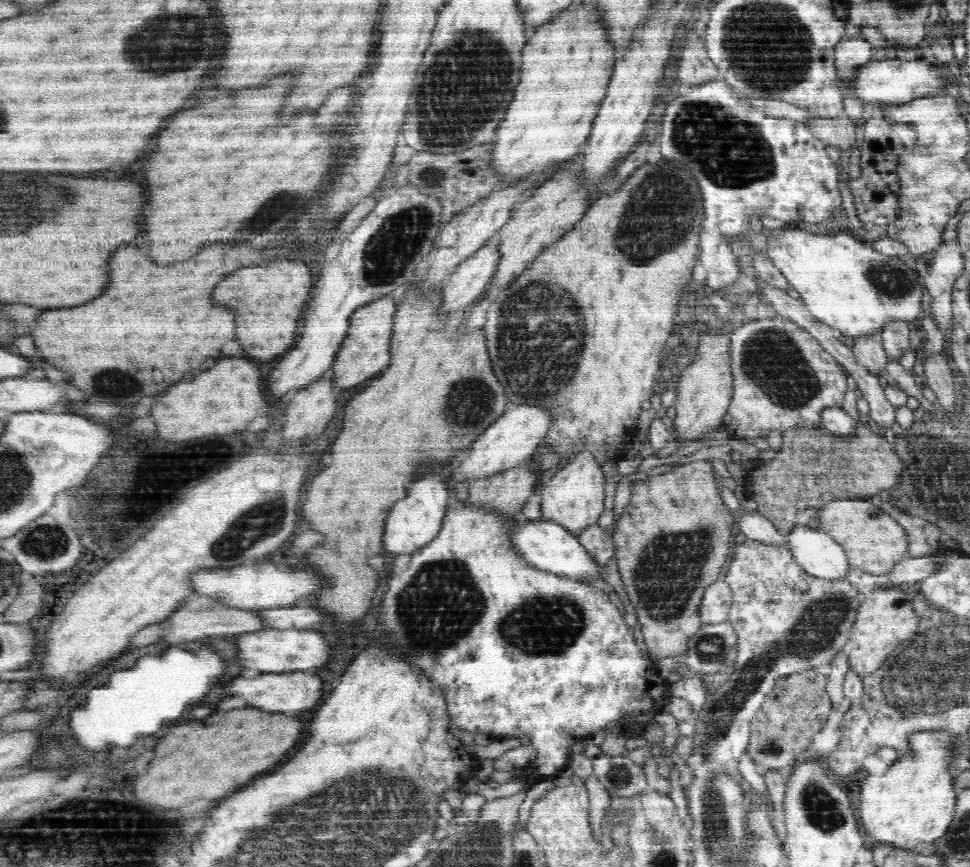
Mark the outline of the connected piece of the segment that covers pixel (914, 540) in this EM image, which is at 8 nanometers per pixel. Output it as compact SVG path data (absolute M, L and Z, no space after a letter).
M900 512L895 519L907 533L908 557L922 557L936 553L939 548L938 540L943 536L938 526L924 519Z

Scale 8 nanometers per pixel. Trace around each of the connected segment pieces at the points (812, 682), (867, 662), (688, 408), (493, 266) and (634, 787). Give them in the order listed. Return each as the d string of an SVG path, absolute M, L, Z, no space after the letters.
M819 669L795 673L778 681L762 708L756 711L752 722L751 736L746 750L752 760L760 758L760 750L766 752L774 748L774 744L778 744L780 748L799 750L799 754L806 753L806 745L821 728L824 728L830 714L832 704L826 690L827 682L825 671Z
M898 587L878 588L867 594L855 617L847 655L850 670L860 676L878 670L900 642L909 640L918 628L918 617L910 595Z
M703 332L699 337L696 360L681 372L671 415L672 431L677 438L685 441L685 445L687 441L694 441L702 434L722 427L722 419L727 413L733 395L730 347L730 338Z
M485 243L466 260L463 260L446 279L446 309L452 313L475 306L485 293L499 266L499 246Z
M603 753L592 762L593 775L604 784L612 797L636 797L649 789L644 770L626 753L617 756Z

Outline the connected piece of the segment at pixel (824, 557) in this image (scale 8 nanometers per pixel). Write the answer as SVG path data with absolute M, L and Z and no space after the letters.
M798 526L794 530L789 530L786 541L793 558L798 560L797 564L808 574L815 575L816 578L846 578L850 564L843 547L820 527L812 530L812 528Z

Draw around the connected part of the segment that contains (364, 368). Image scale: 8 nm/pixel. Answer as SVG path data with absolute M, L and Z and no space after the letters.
M388 296L382 297L382 300L376 299L355 310L351 316L350 330L346 340L336 353L332 366L336 390L356 386L387 368L391 362L390 346L396 311L397 304L394 304L394 300L390 300Z

